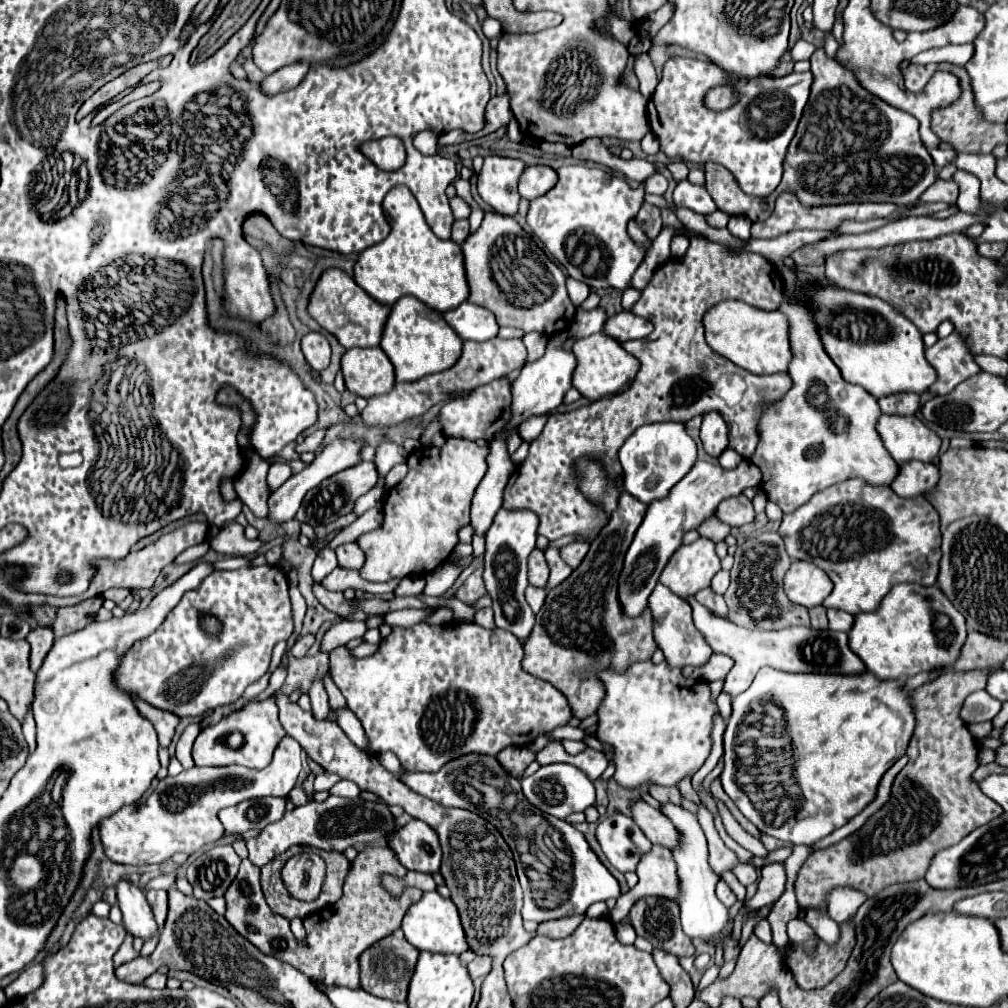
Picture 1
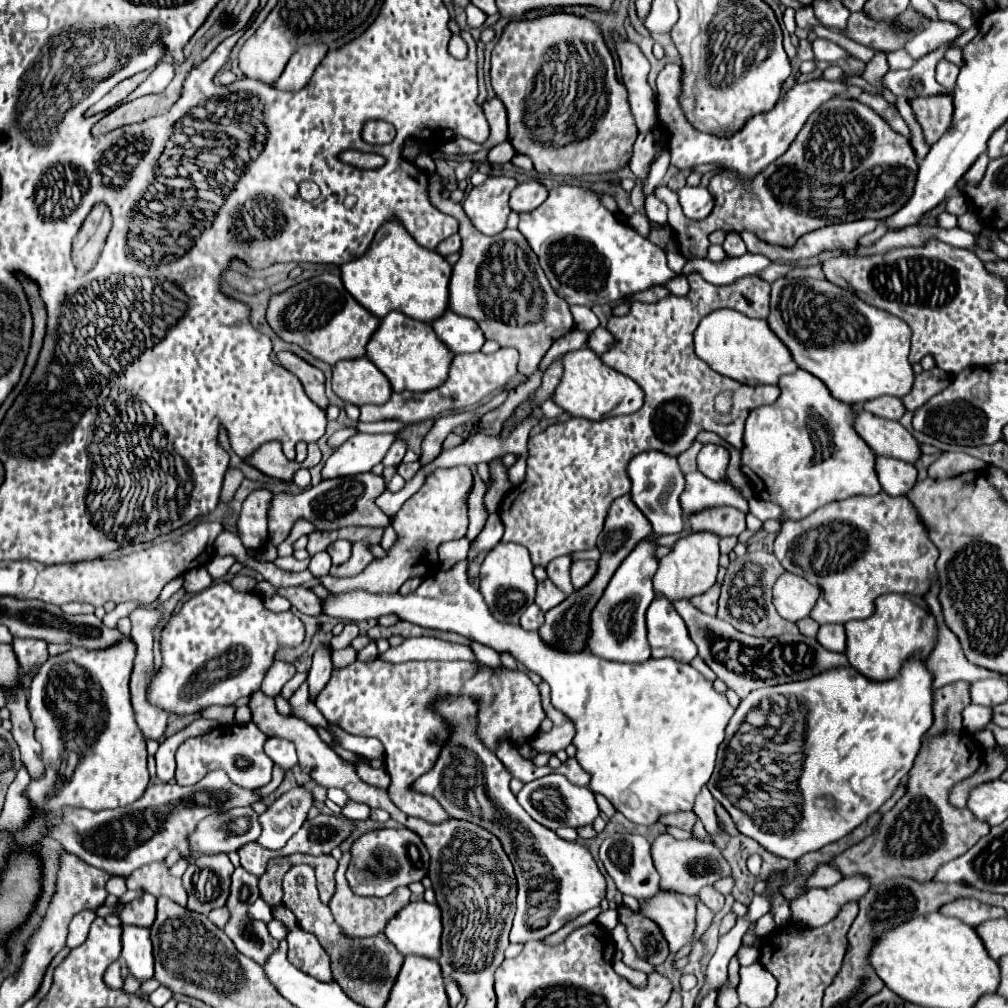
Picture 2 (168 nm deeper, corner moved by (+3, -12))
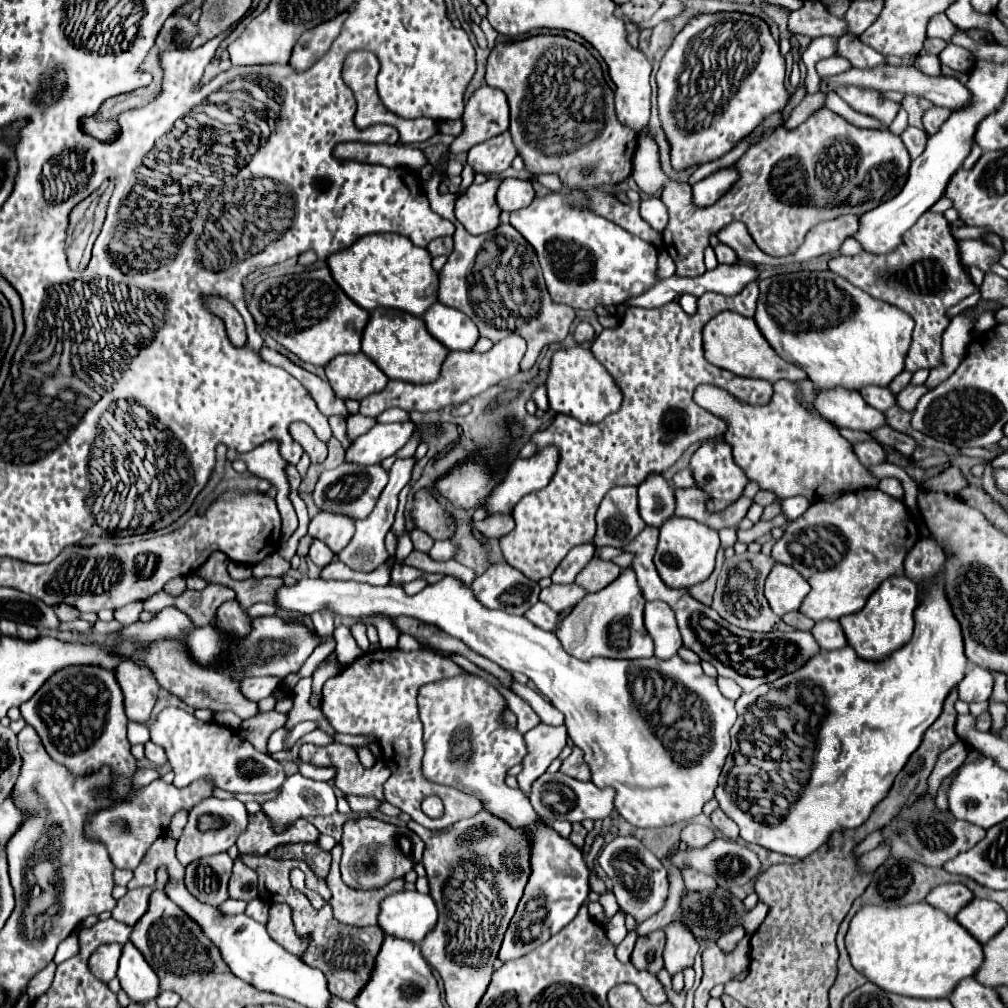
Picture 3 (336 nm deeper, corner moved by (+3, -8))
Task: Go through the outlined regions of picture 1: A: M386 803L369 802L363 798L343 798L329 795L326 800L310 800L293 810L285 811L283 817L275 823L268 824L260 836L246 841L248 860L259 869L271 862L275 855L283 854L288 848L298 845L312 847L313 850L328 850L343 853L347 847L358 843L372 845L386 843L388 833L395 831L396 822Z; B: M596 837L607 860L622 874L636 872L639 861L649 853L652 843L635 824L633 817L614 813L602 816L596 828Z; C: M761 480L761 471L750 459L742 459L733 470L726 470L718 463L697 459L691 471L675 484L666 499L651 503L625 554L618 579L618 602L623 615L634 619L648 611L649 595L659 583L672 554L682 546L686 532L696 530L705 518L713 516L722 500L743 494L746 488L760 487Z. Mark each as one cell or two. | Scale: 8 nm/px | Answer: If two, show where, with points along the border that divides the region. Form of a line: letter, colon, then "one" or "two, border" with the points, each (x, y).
A: one
B: one
C: one

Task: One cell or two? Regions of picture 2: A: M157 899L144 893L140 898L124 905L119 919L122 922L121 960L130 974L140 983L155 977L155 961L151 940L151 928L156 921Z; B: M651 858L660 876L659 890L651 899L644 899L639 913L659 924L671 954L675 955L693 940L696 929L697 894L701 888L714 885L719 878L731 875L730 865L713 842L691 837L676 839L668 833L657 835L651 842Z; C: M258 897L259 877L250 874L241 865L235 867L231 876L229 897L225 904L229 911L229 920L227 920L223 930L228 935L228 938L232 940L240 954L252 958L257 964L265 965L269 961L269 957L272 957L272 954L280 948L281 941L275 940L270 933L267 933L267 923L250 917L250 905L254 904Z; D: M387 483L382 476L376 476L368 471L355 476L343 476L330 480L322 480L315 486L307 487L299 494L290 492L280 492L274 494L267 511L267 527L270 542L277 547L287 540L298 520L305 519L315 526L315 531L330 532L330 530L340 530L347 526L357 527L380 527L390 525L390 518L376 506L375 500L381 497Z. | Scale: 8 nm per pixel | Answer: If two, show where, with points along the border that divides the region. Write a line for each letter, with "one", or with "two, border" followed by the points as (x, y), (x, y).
A: two, border (122, 925), (124, 923), (134, 923), (148, 929)
B: two, border (659, 889), (679, 891), (682, 894), (695, 898)
C: one
D: one

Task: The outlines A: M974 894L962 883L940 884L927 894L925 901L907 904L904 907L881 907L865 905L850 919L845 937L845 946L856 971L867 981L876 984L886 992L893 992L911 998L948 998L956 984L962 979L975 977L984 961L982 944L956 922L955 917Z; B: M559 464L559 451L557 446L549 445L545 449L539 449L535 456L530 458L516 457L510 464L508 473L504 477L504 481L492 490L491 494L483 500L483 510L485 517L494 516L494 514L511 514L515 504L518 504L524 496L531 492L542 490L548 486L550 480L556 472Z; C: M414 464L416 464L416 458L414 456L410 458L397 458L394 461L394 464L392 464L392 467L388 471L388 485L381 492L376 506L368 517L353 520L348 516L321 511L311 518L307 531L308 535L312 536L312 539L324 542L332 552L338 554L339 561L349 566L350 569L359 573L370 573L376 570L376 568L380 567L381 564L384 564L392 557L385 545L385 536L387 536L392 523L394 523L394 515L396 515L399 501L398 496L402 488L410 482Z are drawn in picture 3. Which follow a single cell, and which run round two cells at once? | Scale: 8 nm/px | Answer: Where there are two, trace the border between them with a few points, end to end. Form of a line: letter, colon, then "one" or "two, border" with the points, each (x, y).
A: two, border (924, 901), (939, 909), (954, 918)
B: one
C: two, border (355, 520), (352, 537), (337, 553)

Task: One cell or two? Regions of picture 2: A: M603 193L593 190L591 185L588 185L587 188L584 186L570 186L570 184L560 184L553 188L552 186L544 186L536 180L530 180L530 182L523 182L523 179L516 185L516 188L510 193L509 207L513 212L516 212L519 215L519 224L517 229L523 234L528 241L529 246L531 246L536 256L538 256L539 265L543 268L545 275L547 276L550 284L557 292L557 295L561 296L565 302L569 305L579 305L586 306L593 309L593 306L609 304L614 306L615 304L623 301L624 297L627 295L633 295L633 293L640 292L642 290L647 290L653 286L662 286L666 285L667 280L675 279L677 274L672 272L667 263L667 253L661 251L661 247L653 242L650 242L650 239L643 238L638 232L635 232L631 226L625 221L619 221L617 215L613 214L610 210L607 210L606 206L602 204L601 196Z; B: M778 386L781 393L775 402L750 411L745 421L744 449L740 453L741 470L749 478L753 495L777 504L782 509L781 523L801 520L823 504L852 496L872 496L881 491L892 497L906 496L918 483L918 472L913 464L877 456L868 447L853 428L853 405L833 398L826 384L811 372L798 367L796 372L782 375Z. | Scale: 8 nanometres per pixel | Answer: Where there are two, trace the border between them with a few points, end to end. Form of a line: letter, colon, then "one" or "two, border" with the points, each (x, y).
A: two, border (550, 186), (546, 197), (534, 209), (518, 214)
B: two, border (877, 456), (875, 458), (875, 472), (882, 490)

